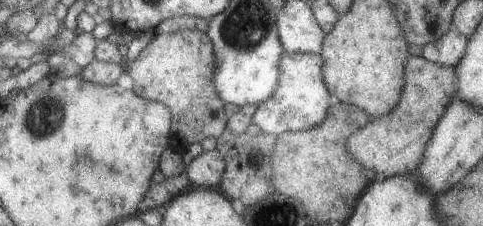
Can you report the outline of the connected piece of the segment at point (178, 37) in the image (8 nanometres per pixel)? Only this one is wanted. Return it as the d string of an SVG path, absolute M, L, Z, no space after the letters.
M188 28L156 34L140 55L125 66L134 83L133 93L170 109L172 137L169 146L176 151L183 152L191 144L206 138L218 138L227 130L225 104L212 83L216 61L212 41L206 32Z

